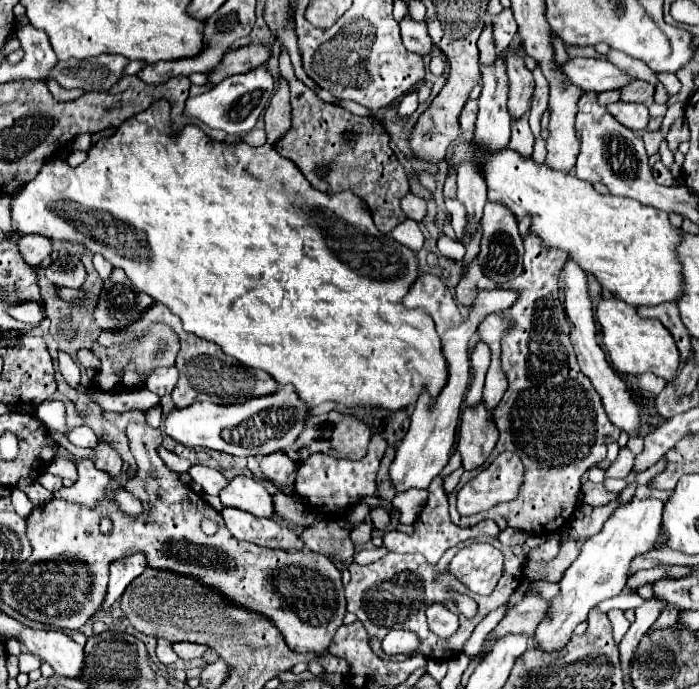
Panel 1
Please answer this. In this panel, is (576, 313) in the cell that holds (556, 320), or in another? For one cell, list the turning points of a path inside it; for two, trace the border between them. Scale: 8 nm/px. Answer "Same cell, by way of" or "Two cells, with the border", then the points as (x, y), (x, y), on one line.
Two cells, with the border (558, 278), (559, 295), (561, 295), (561, 303), (563, 303), (564, 312), (566, 312), (566, 318), (570, 327), (569, 339), (574, 347), (576, 356)

